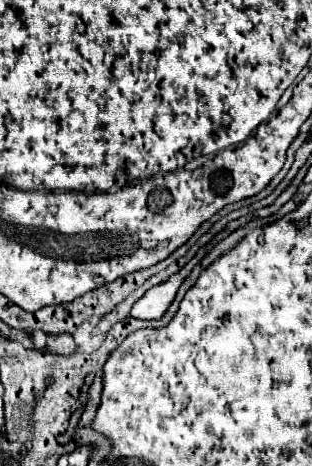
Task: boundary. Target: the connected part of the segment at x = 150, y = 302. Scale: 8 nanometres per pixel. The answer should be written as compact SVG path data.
M181 269L179 273L171 275L165 283L159 283L151 287L131 309L131 317L135 319L161 319L161 315L167 311L169 303L175 299L175 293L181 285L181 281L189 275L189 269Z

